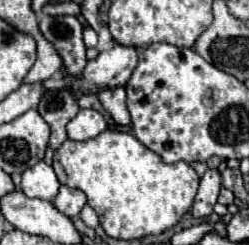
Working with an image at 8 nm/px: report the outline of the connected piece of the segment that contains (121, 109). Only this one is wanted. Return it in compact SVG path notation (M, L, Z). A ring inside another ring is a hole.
M115 87L115 89L101 89L97 93L103 109L115 119L119 125L131 125L131 117L125 105L125 87Z

